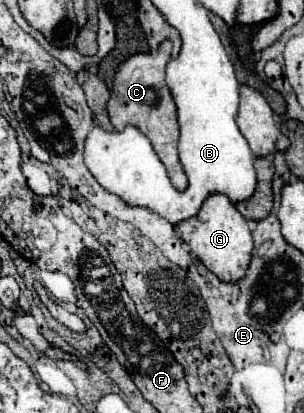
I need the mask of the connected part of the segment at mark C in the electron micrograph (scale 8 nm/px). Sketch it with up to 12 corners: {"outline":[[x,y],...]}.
{"outline":[[171,43],[127,57],[107,103],[117,131],[135,125],[187,187],[177,109],[165,83]]}

